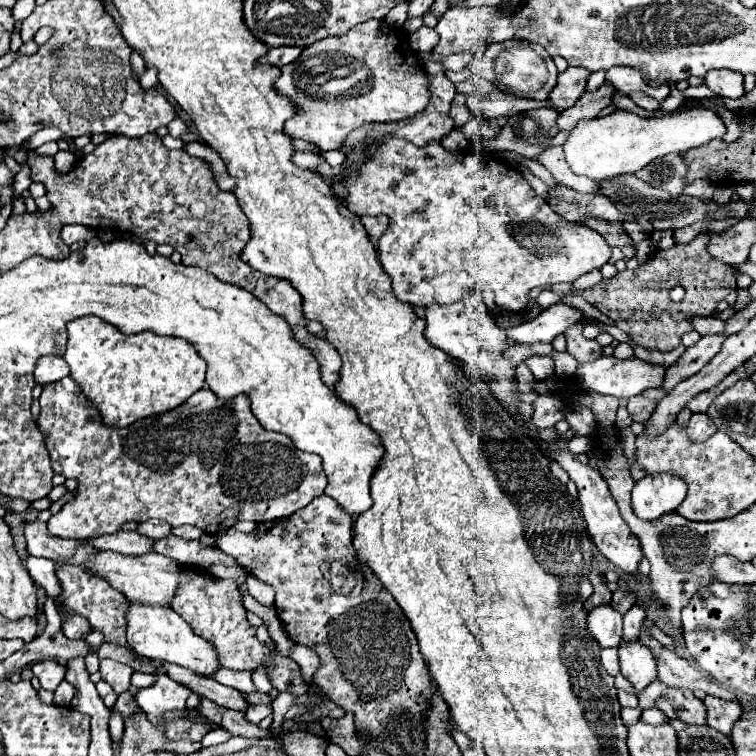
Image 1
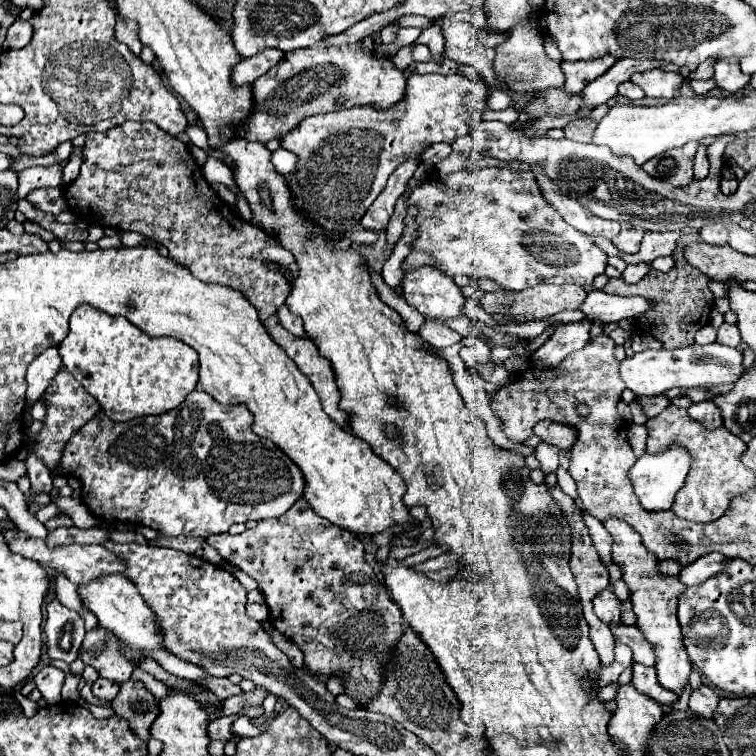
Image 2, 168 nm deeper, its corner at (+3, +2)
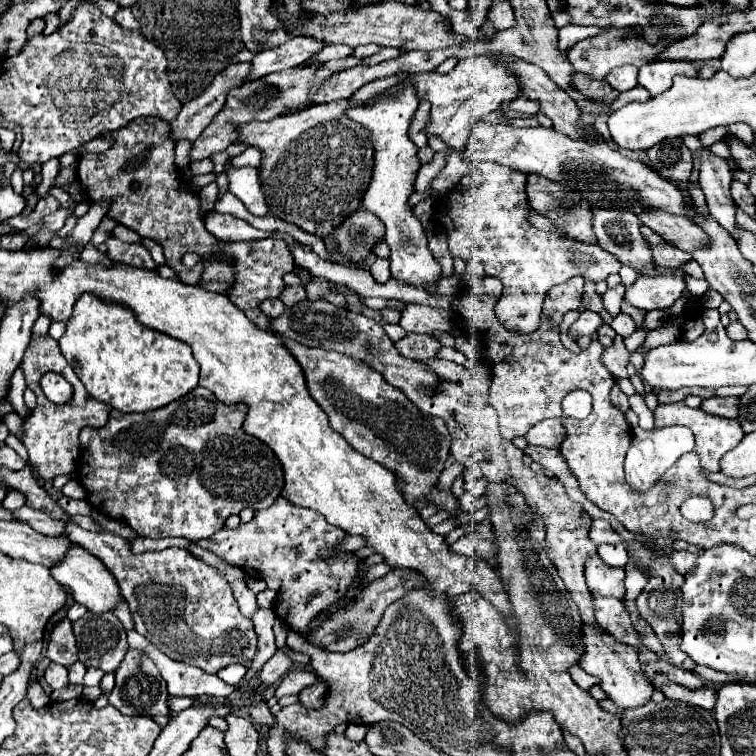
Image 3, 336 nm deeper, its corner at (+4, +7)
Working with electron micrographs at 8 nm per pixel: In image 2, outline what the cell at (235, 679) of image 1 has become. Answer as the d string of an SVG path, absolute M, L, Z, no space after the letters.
M148 652L148 656L152 656L160 666L164 666L164 670L168 668L168 672L174 672L174 676L180 676L180 678L188 678L188 680L194 680L194 682L200 682L204 678L212 678L204 668L192 664L192 662L186 662L174 654L168 654L168 652Z

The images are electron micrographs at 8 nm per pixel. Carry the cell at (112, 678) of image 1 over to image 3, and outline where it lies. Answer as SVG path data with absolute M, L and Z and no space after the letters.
M87 611L73 623L79 647L79 661L85 667L99 667L105 673L115 671L127 651L127 635L113 613L93 615Z

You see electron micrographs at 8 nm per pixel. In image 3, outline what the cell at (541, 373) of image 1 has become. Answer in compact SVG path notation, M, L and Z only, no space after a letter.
M583 311L579 315L579 319L571 325L569 329L569 337L579 337L579 335L593 335L599 327L603 325L603 319L599 313L593 313L593 311Z

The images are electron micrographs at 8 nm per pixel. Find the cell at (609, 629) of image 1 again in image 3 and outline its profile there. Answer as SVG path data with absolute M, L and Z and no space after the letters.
M597 553L587 557L585 579L587 579L587 587L593 595L617 597L617 599L621 599L625 595L625 585L623 585L625 569L607 565Z

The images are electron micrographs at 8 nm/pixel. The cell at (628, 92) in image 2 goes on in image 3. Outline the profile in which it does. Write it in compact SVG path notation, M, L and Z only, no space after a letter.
M625 65L625 67L617 67L615 71L607 73L607 83L611 87L615 87L617 91L629 91L637 85L637 67L633 65Z

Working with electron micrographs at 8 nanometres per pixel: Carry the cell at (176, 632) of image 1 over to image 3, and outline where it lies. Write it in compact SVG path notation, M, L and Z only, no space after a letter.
M71 545L69 547L67 555L55 567L51 567L51 575L63 587L67 587L71 591L71 595L75 597L77 603L85 605L93 613L107 613L121 601L115 577L107 571L107 567L103 567L101 559L97 559L89 551L83 551L83 547L79 547L79 545Z

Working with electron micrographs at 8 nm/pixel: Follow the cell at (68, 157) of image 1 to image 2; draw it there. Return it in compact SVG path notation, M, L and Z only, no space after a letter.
M62 164L32 166L18 172L18 196L24 198L34 188L60 188L62 186Z

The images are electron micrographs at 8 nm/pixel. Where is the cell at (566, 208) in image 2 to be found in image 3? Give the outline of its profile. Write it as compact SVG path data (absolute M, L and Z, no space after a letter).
M595 209L593 231L599 245L615 255L621 265L635 271L651 271L655 267L651 249L639 231L639 219L631 211Z

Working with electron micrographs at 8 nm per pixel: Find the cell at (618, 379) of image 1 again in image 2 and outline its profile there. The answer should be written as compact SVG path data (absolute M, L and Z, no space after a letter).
M722 344L688 346L678 350L644 350L620 362L620 378L636 396L658 396L670 388L732 384L742 376L742 352Z

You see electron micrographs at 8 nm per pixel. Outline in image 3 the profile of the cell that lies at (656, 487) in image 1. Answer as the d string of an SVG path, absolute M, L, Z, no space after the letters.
M641 427L633 429L633 437L631 437L631 447L627 451L627 459L625 459L625 475L627 475L627 483L635 489L635 491L645 491L647 487L653 487L661 475L687 451L693 451L695 447L695 439L691 435L691 431L687 431L687 427L663 427L663 429L651 429L651 431L643 431Z

